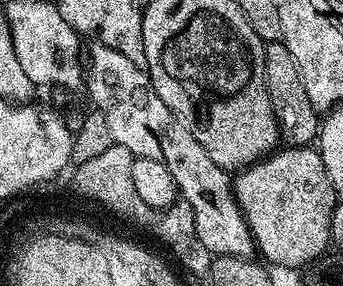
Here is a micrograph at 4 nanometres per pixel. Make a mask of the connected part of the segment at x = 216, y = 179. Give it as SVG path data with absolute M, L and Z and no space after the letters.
M94 42L87 49L83 77L91 86L97 103L109 115L109 125L115 137L124 146L129 146L134 156L138 151L145 151L145 125L153 129L159 143L163 145L161 161L175 179L179 197L191 203L194 230L203 247L218 257L252 258L255 253L253 236L237 208L237 202L233 200L233 181L230 174L209 157L190 129L183 129L173 119L174 111L157 95L148 72L135 67L131 59L124 58L114 48Z

